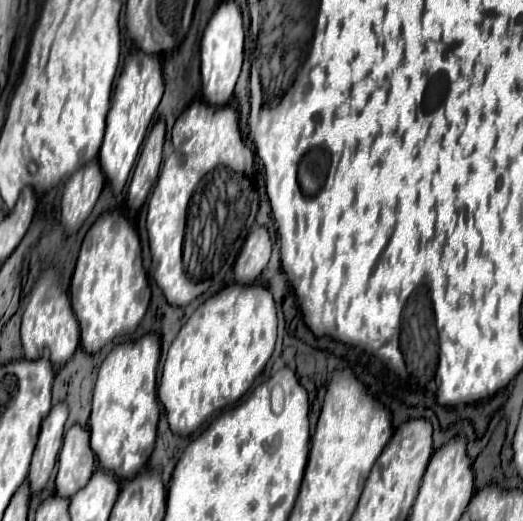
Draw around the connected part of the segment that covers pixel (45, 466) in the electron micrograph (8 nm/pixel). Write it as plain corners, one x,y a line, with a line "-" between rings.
61,402
51,408
49,416
41,424
41,436
39,436
39,442
31,460
31,468
29,468
29,478
27,478
31,496
39,494
51,478
51,472
57,462
57,454
63,446
65,420
67,420
67,406

